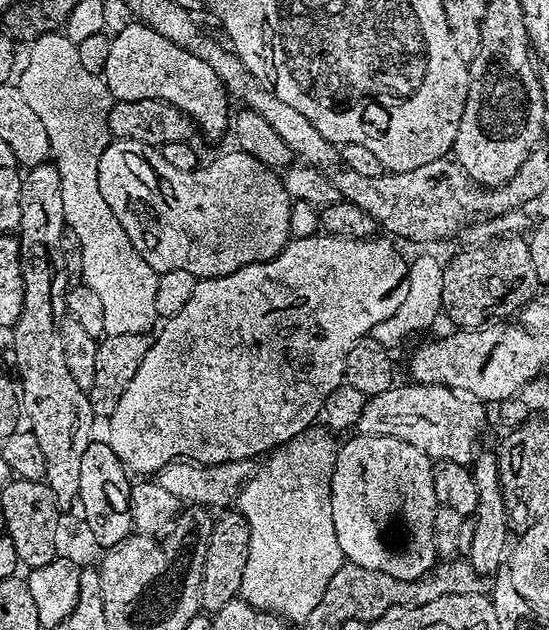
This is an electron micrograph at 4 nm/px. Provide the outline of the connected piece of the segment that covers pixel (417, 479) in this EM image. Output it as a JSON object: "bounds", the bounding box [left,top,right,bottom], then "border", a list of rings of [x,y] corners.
{"bounds":[336,435,437,580],"border":[[[366,435],[363,440],[349,440],[340,449],[337,457],[336,475],[339,477],[339,488],[345,491],[345,505],[340,505],[339,508],[339,523],[337,526],[337,537],[341,539],[341,549],[344,550],[346,557],[352,563],[358,564],[361,567],[367,567],[371,570],[382,571],[383,574],[393,575],[401,580],[420,580],[429,571],[437,560],[437,540],[433,536],[429,536],[433,532],[433,523],[437,520],[437,488],[429,481],[429,465],[430,458],[423,450],[417,449],[415,446],[405,444],[399,438],[391,436],[371,436]]]}

